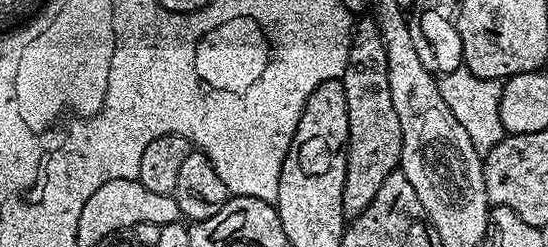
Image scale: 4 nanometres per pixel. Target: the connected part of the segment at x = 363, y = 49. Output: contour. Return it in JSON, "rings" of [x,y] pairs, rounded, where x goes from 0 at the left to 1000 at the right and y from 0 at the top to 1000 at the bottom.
{"rings":[[[662,65],[646,93],[637,243],[622,328],[637,421],[626,862],[635,887],[644,887],[673,842],[681,794],[688,794],[695,765],[695,741],[719,688],[730,684],[732,648],[732,486],[724,486],[724,453],[717,453],[717,389],[710,372],[710,239],[703,227],[695,113],[688,113],[682,69]]]}

